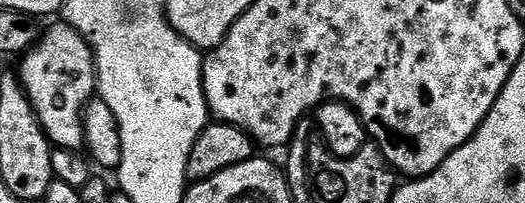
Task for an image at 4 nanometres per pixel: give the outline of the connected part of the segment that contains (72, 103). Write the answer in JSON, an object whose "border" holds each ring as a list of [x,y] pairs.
{"border":[[[54,22],[50,29],[39,35],[38,43],[21,57],[22,65],[16,69],[16,75],[22,81],[22,88],[28,94],[32,106],[36,110],[36,118],[45,130],[54,148],[81,149],[85,145],[84,126],[82,116],[86,112],[86,105],[95,99],[98,87],[98,71],[94,65],[94,52],[90,49],[86,37],[65,22]]]}

